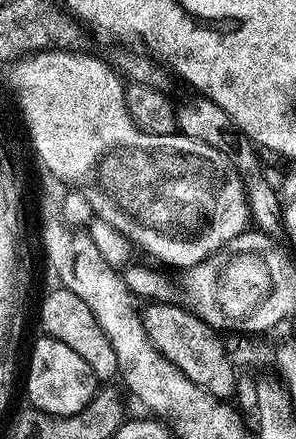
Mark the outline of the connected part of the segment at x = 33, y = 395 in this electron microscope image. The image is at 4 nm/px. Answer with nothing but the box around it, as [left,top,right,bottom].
[27,337,97,415]

